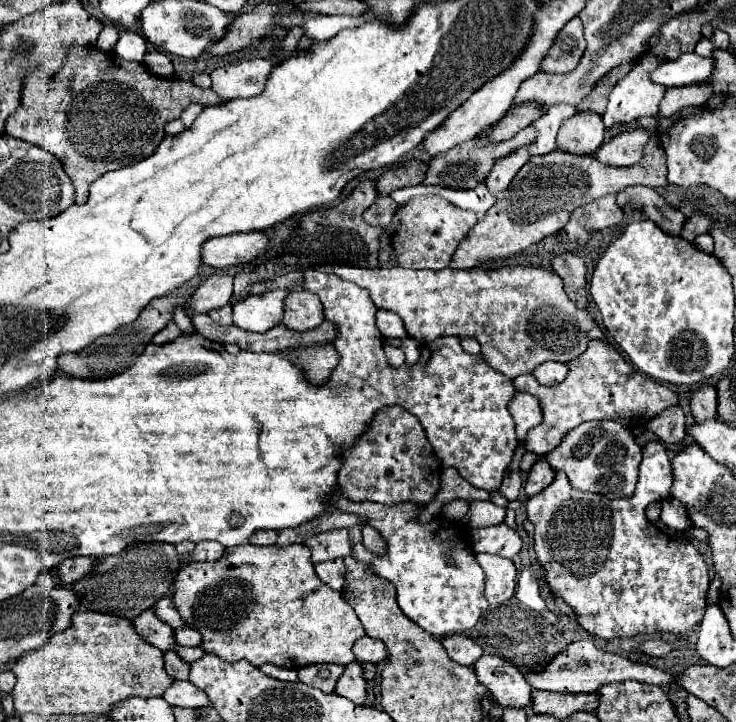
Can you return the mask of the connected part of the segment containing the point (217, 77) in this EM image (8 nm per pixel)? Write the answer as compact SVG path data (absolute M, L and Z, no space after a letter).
M248 59L236 65L218 67L210 73L212 91L216 91L222 101L258 95L258 91L264 89L264 79L268 77L268 71L276 63L278 61L272 59Z

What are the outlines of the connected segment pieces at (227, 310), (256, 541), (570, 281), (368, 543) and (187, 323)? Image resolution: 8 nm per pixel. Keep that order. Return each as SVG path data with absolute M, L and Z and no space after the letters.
M224 305L224 307L220 309L215 309L212 311L212 313L209 313L208 315L211 317L211 319L218 323L218 325L222 326L230 326L233 324L232 320L232 305Z
M260 531L260 533L252 535L250 543L252 545L274 545L276 543L276 537L278 537L276 531Z
M566 253L556 259L552 259L552 269L554 273L560 275L564 281L566 295L574 301L576 307L586 309L586 265L580 257Z
M364 527L362 531L362 537L364 537L364 547L382 555L384 553L384 541L380 537L376 537L376 531L372 531L370 527Z
M178 307L174 311L173 320L181 331L190 331L193 327L191 319L187 317L184 310L178 309Z

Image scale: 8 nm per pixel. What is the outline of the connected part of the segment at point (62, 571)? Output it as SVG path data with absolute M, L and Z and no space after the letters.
M72 557L72 559L64 559L56 567L56 573L62 577L62 581L66 585L70 585L72 581L80 579L82 575L86 575L90 571L90 567L94 567L94 563L96 563L94 557Z

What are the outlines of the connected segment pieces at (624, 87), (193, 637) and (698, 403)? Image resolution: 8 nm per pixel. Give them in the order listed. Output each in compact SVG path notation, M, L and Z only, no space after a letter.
M647 53L642 56L640 61L634 63L632 71L624 79L620 79L614 85L614 89L610 93L610 101L608 101L606 113L602 117L606 129L610 129L610 127L614 127L618 123L632 123L632 121L636 121L636 119L640 119L644 115L654 115L658 111L660 102L664 97L664 93L666 93L666 87L660 85L660 83L654 83L650 79L650 73L663 64L663 62L666 62L666 60Z
M188 625L176 629L174 639L176 639L178 645L188 645L188 647L200 647L202 645L202 635L196 629L188 627Z
M706 385L700 387L694 397L692 397L692 415L694 415L694 423L702 423L706 419L718 419L718 411L716 411L716 389Z

